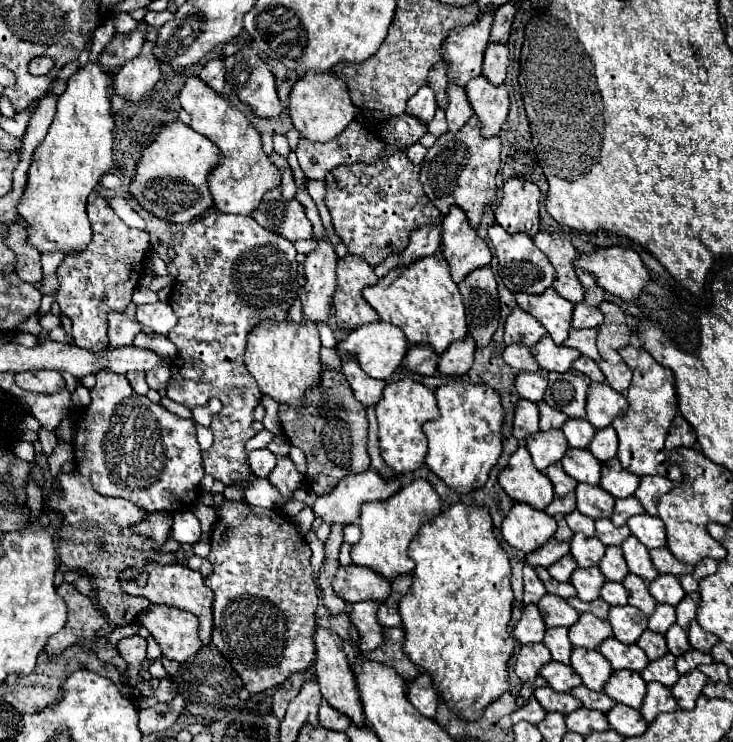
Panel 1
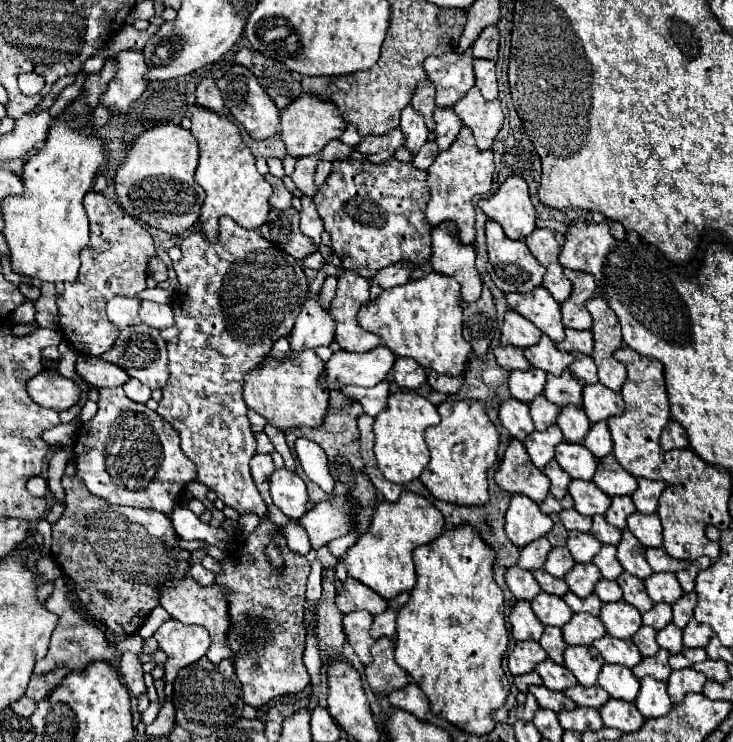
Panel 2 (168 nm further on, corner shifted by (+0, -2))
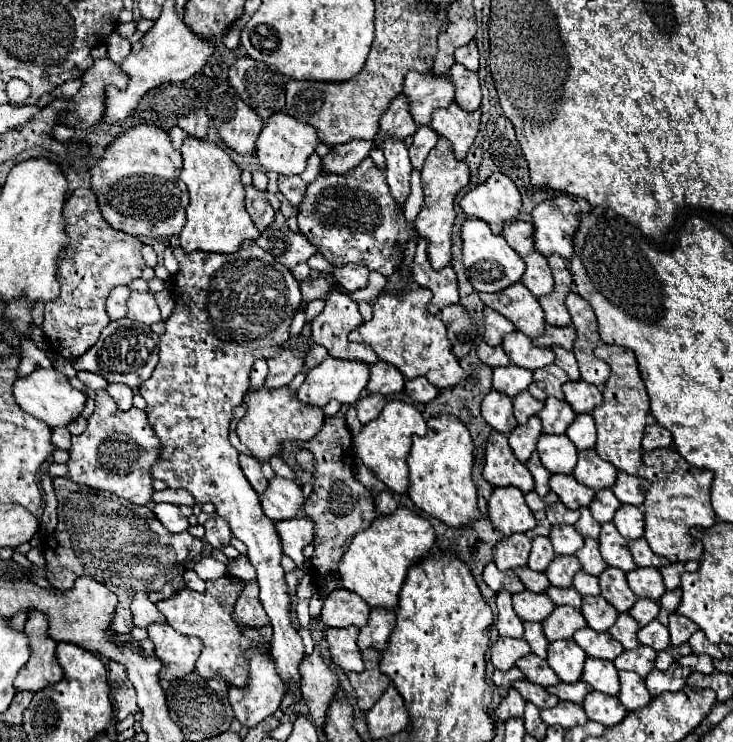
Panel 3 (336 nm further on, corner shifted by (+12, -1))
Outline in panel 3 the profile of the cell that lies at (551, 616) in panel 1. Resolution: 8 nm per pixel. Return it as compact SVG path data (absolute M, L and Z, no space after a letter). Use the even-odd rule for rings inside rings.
M522 591L512 595L514 601L514 611L522 621L546 621L548 615L554 611L552 601L544 593L532 593L532 591Z

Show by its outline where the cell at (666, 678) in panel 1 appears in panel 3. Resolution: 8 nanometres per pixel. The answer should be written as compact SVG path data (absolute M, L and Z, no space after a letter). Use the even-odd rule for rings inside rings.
M640 645L634 651L624 651L620 657L614 659L614 665L618 671L634 671L640 677L646 677L654 669L656 651Z

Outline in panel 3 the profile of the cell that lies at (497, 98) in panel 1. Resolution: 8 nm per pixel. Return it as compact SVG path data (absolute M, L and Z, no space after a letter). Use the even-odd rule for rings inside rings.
M452 103L446 109L438 109L436 113L432 113L432 127L438 131L438 135L446 137L452 143L454 155L458 159L466 157L470 145L478 135L480 113L480 109L464 111L458 103Z

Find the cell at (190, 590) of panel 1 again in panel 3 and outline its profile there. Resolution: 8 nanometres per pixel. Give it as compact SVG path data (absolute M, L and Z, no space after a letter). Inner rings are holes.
M222 577L216 581L206 581L206 590L204 593L196 593L188 587L180 589L174 593L170 599L158 601L156 607L158 611L166 617L168 625L174 627L178 633L184 635L196 635L202 639L204 649L196 661L196 671L204 679L212 679L214 675L224 677L228 685L244 687L248 683L248 663L244 659L244 651L252 645L268 645L272 639L272 629L270 627L260 627L260 629L240 629L234 619L232 619L232 605L236 603L242 583L234 577Z

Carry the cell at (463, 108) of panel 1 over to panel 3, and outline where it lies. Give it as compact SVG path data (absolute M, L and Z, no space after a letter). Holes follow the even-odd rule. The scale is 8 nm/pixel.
M420 125L414 133L414 143L410 145L410 161L414 169L422 169L424 159L428 157L430 149L436 145L438 141L438 133L430 127L430 125Z

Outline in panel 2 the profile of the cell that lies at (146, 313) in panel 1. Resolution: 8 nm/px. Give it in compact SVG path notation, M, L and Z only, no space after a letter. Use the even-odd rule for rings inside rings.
M144 300L140 306L140 318L142 318L142 322L146 322L158 330L174 326L174 316L172 316L170 304L156 304L156 302Z

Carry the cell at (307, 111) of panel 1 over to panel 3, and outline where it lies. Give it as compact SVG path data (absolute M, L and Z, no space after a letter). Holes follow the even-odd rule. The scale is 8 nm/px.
M274 113L266 121L256 141L256 153L260 163L266 167L266 171L276 171L278 175L300 175L306 169L306 159L314 153L318 143L320 139L314 125L298 121L296 117L290 117L288 113Z

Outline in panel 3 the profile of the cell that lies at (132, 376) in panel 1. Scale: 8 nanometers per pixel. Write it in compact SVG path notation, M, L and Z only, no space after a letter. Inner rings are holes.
M112 383L112 385L108 385L108 389L106 389L106 391L112 395L112 399L116 401L118 409L126 411L126 409L130 409L130 407L132 407L132 397L134 397L134 393L132 393L132 389L130 389L128 385Z

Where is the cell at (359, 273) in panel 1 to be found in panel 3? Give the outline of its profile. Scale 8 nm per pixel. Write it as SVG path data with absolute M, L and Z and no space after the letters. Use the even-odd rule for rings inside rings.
M334 285L328 295L326 295L326 305L322 309L322 313L312 321L312 339L318 345L324 345L328 349L328 355L338 357L338 359L352 359L352 361L366 361L366 363L374 363L378 357L372 351L372 347L368 343L352 343L348 339L350 331L356 329L356 325L360 325L364 319L358 311L358 303L346 295L346 291L340 285Z

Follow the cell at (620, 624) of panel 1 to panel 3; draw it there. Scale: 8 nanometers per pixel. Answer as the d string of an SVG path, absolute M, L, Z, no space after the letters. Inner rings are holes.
M586 595L580 611L586 617L588 627L592 627L594 631L600 631L600 633L608 631L618 619L618 611L612 609L612 605L602 595L598 595L598 597Z

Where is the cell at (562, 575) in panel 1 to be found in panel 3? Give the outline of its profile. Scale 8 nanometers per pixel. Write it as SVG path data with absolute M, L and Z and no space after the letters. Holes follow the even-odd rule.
M536 537L532 541L532 551L530 551L530 559L528 559L528 567L532 567L534 571L546 571L546 567L552 563L552 559L556 557L552 543L548 537Z

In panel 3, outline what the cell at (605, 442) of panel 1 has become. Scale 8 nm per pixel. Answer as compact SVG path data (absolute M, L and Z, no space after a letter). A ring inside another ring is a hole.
M578 415L574 419L574 423L568 427L568 439L576 445L578 451L584 451L584 449L592 449L594 443L596 443L596 427L594 427L594 419L592 415Z

